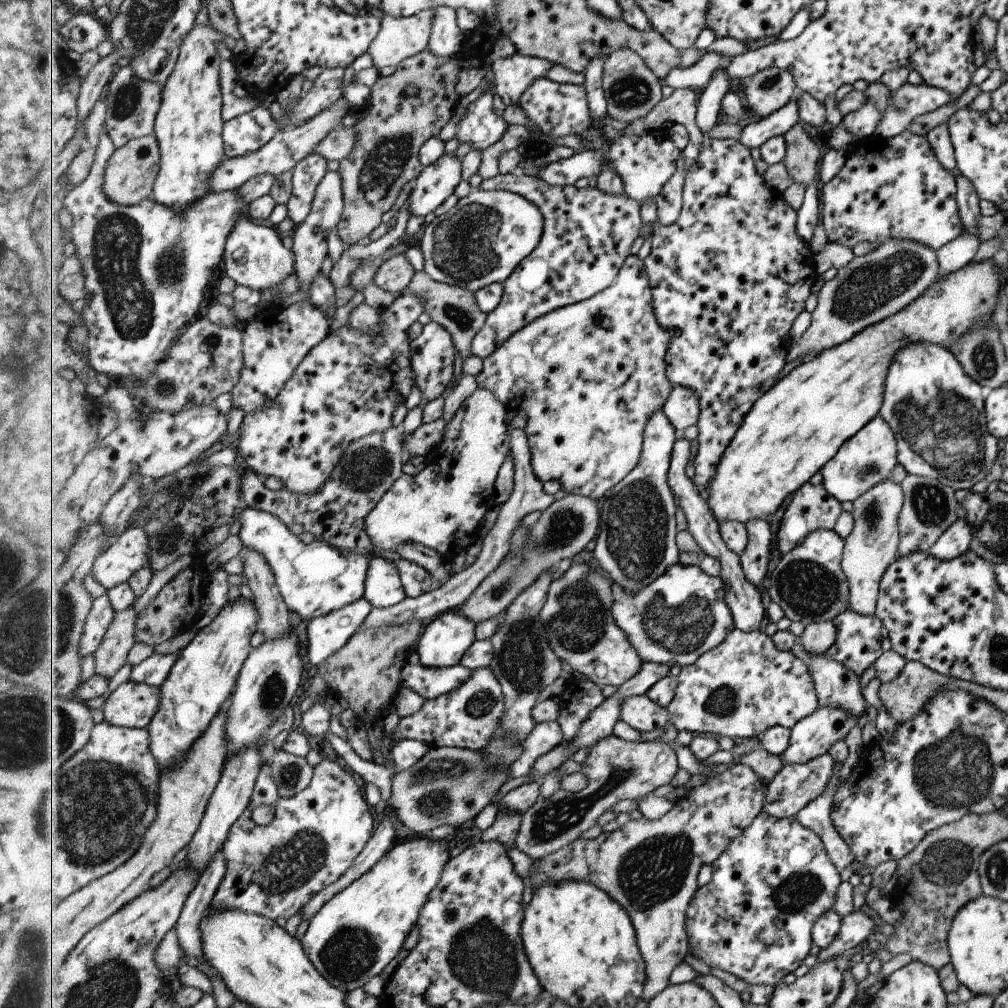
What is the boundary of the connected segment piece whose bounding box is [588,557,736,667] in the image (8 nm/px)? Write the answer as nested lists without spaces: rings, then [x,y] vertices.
[[[593,557],[588,563],[599,574],[611,578],[613,618],[629,636],[644,662],[687,667],[696,663],[706,652],[720,647],[736,630],[725,581],[720,576],[705,573],[700,564],[687,566],[679,562],[641,592],[625,592],[625,588],[599,566],[597,558]]]

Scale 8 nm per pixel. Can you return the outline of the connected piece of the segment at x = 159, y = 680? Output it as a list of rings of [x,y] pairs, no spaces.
[[[181,651],[175,654],[157,654],[153,653],[146,658],[139,666],[131,669],[129,680],[139,684],[151,684],[155,688],[160,688],[163,683],[172,674],[173,668],[179,662]]]

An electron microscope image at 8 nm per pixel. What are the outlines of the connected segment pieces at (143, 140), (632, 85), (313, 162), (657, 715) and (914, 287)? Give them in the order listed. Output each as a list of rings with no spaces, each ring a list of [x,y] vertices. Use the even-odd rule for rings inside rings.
[[[153,134],[133,139],[111,155],[103,177],[103,190],[113,202],[121,206],[132,207],[141,204],[154,194],[160,168],[161,148],[158,138]]]
[[[630,48],[615,50],[605,59],[603,86],[608,102],[609,117],[629,124],[637,118],[649,116],[651,110],[663,100],[663,81],[657,78],[643,57]]]
[[[310,154],[296,164],[293,170],[292,194],[287,204],[287,216],[297,226],[303,224],[311,214],[317,186],[329,171],[329,162],[330,160],[319,154]]]
[[[635,695],[623,702],[621,720],[639,732],[651,732],[669,724],[669,712],[649,696]]]
[[[889,238],[870,252],[853,257],[845,266],[836,269],[833,278],[820,282],[816,307],[811,312],[809,330],[794,341],[788,361],[808,359],[809,352],[824,351],[844,343],[857,332],[895,314],[897,310],[913,302],[937,280],[939,266],[936,251],[913,240]]]

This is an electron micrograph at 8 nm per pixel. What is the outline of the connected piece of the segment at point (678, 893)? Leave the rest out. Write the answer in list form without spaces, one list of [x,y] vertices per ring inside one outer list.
[[[737,763],[715,775],[697,787],[691,794],[673,803],[672,809],[657,820],[645,817],[631,819],[623,826],[603,832],[593,839],[577,838],[573,844],[559,849],[541,859],[537,872],[531,876],[532,890],[539,890],[548,882],[584,880],[604,889],[631,914],[636,926],[637,942],[648,965],[648,982],[645,983],[644,999],[647,1002],[671,985],[672,972],[689,952],[688,910],[697,887],[699,870],[712,865],[729,848],[729,845],[745,832],[748,826],[764,811],[766,784],[749,765]]]

